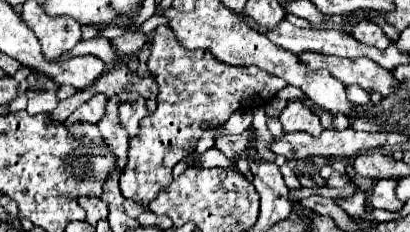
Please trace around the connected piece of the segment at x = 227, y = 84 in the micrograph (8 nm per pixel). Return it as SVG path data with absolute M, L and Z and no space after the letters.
M160 25L152 33L152 55L148 59L148 69L156 75L160 85L158 107L140 121L140 133L130 137L128 163L122 171L122 195L134 201L152 201L172 183L172 167L196 147L196 141L202 135L202 121L222 125L236 109L266 105L276 91L286 87L284 79L272 77L258 67L224 65L222 61L216 61L208 49L184 49L168 25Z

